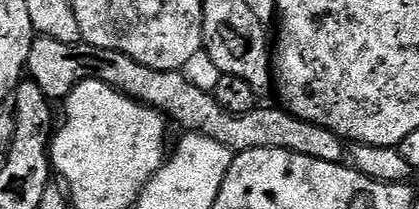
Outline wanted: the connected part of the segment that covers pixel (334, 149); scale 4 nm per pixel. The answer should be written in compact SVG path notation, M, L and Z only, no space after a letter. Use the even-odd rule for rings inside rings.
M37 36L32 42L32 50L28 56L28 68L26 70L27 76L38 87L42 87L42 91L53 102L63 102L64 98L70 95L70 91L74 91L74 87L78 87L83 81L101 81L106 83L111 89L117 89L119 93L125 93L130 99L135 101L141 101L143 105L149 105L151 109L156 109L160 113L163 113L165 118L169 122L177 121L181 125L181 130L189 133L201 133L206 135L210 139L218 139L218 143L222 143L227 149L231 149L233 154L245 153L246 151L254 151L255 149L285 149L286 151L294 151L298 155L310 155L310 159L322 159L326 163L334 163L335 165L341 164L346 157L346 149L344 153L344 145L346 146L345 138L340 137L334 131L330 131L326 127L318 127L318 123L313 121L307 121L306 119L298 119L293 113L289 113L287 109L283 107L275 107L276 109L263 109L263 107L257 107L246 111L246 115L234 115L234 111L226 111L226 107L222 107L222 103L218 103L218 99L211 93L202 91L199 87L194 87L193 83L190 83L182 71L154 71L154 67L146 67L142 63L138 63L138 59L130 59L130 55L126 55L122 51L110 51L106 47L94 47L93 45L85 45L83 43L78 45L71 45L70 43L58 43L58 39L50 39L49 37Z

